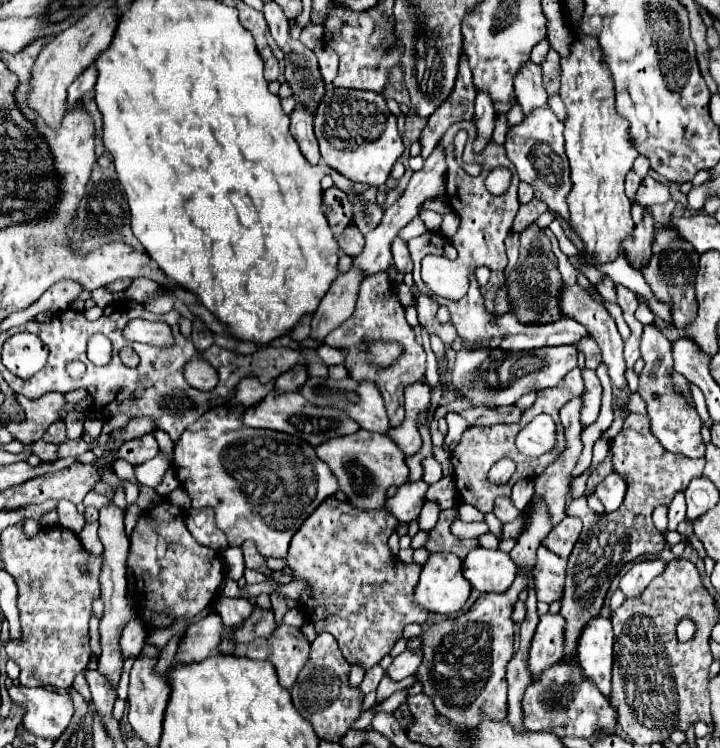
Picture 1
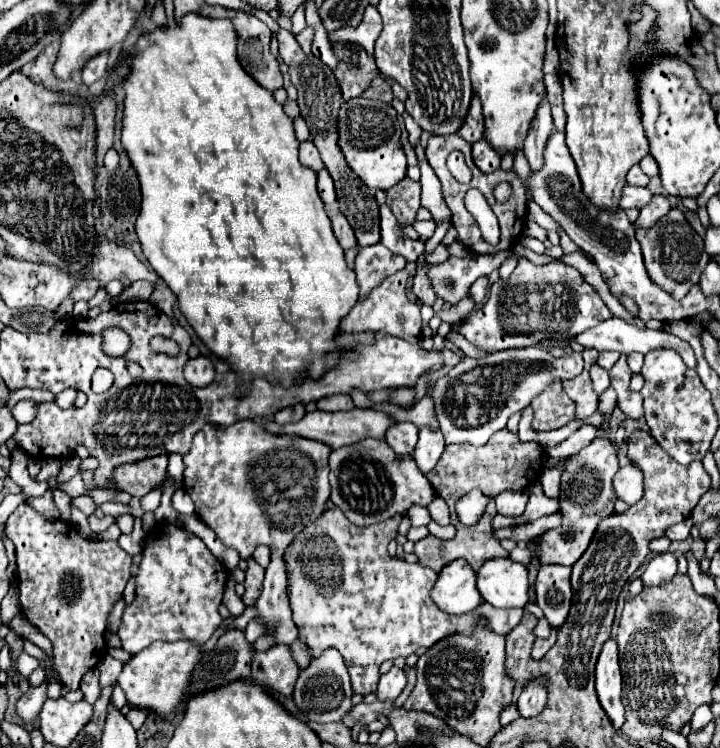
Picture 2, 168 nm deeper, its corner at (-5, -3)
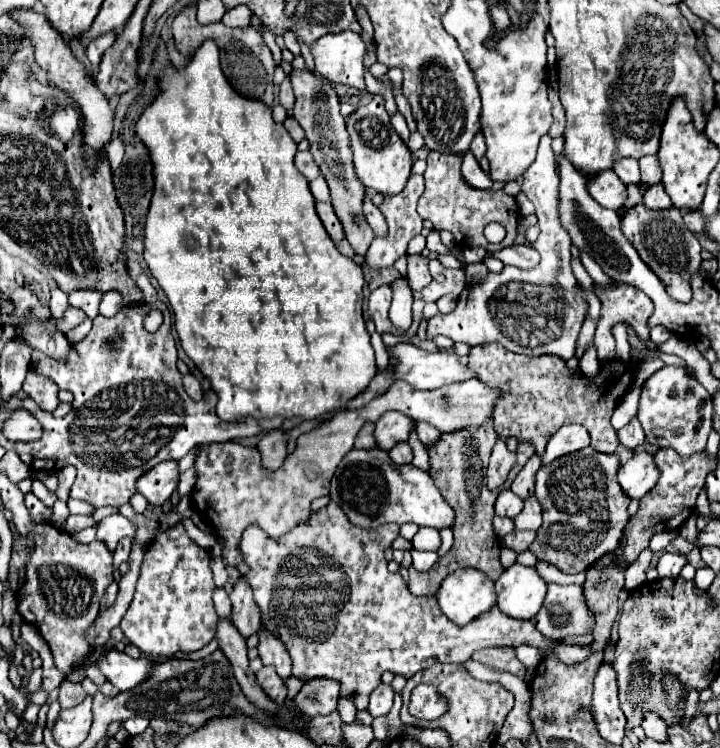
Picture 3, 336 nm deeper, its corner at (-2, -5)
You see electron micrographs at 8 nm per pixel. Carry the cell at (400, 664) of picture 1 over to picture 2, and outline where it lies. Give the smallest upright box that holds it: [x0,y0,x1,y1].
[376,668,406,702]

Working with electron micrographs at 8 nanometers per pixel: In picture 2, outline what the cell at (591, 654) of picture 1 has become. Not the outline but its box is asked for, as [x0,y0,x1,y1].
[596,640,624,732]

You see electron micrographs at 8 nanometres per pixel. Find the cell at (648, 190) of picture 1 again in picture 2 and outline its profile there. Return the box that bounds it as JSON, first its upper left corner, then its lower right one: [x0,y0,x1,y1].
[620,184,652,210]

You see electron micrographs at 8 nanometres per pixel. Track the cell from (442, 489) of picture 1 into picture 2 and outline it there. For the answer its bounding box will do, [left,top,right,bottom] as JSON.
[428,520,454,540]

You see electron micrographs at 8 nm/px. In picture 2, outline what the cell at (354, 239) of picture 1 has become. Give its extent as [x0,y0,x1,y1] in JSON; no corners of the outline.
[328,210,358,250]

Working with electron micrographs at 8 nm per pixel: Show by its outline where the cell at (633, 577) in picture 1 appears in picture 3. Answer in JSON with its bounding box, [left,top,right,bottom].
[657,552,687,578]

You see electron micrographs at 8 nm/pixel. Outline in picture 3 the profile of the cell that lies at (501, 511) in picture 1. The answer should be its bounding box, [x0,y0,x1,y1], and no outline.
[495,490,523,518]

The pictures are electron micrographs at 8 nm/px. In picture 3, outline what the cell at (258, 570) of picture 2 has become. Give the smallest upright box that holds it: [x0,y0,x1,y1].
[229,576,261,638]

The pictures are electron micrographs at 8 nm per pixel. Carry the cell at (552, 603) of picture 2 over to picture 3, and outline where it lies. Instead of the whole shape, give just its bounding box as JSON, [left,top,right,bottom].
[535,584,593,638]

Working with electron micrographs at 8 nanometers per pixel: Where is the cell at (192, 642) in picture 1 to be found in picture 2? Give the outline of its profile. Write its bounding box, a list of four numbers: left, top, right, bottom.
[118,640,200,712]

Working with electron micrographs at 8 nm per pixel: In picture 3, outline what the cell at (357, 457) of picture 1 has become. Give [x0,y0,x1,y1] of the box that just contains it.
[329,448,453,530]

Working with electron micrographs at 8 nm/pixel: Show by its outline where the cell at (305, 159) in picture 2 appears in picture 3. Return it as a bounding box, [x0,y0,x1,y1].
[295,150,321,180]

